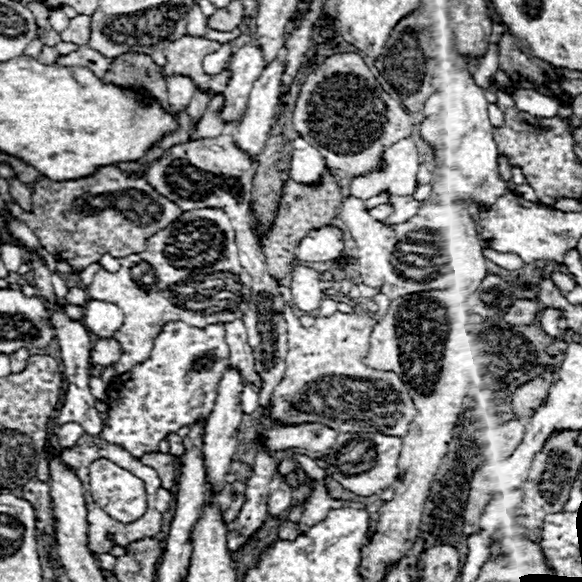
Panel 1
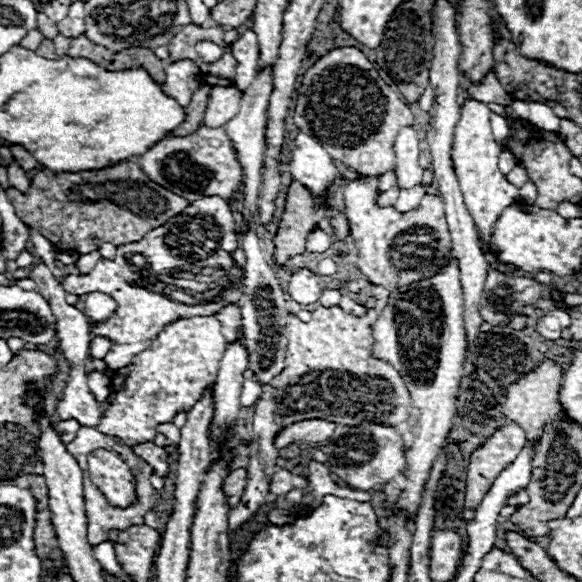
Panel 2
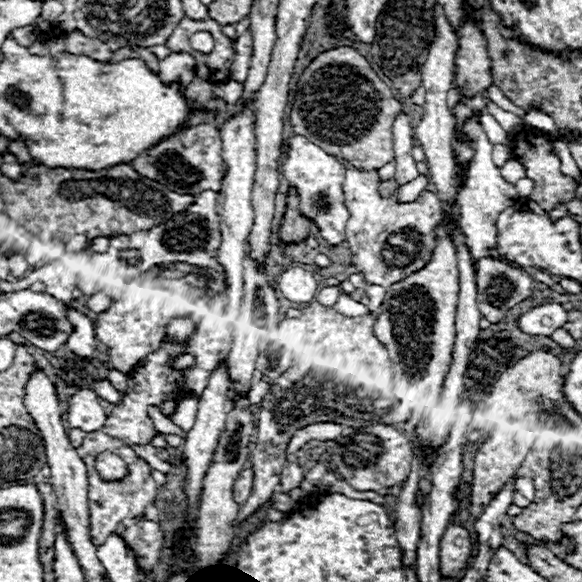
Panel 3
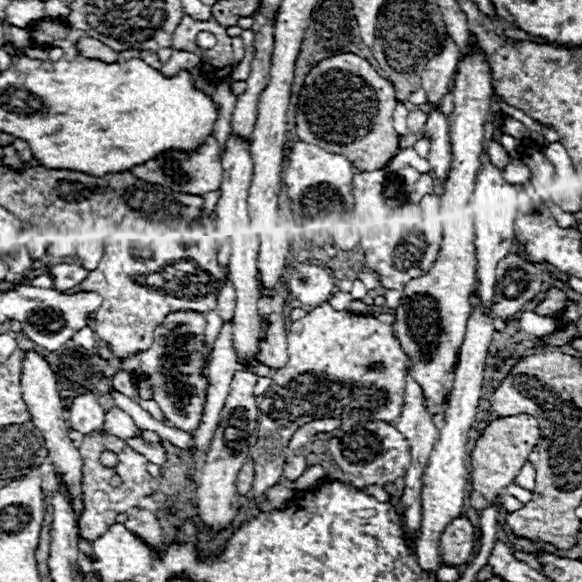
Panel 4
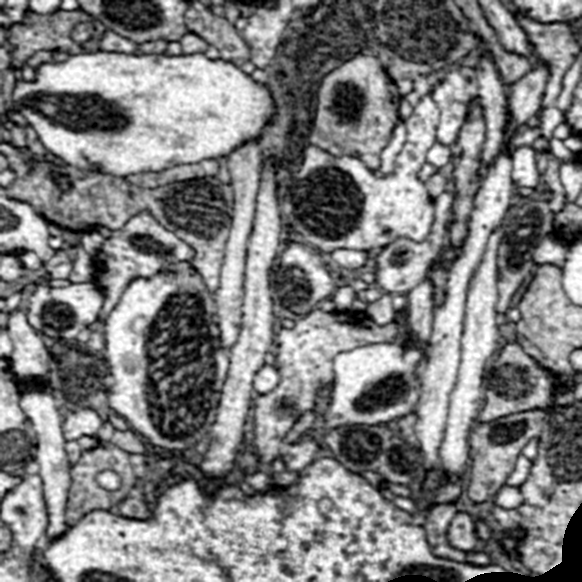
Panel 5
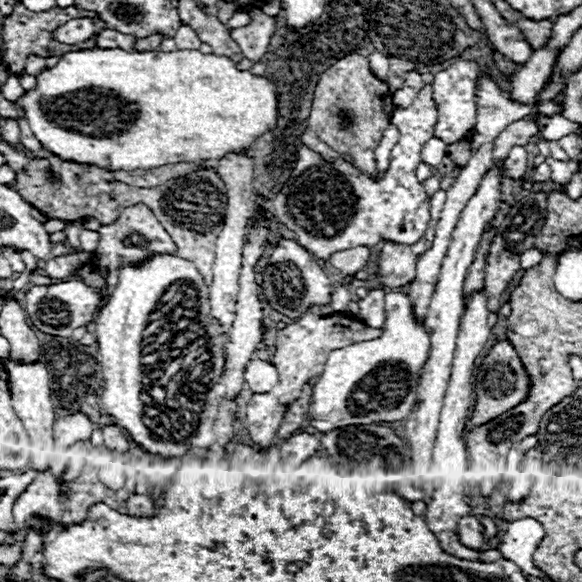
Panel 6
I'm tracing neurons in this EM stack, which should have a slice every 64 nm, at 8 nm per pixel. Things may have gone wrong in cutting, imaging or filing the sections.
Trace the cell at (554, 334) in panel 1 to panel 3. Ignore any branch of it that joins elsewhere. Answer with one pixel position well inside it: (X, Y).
(543, 322)

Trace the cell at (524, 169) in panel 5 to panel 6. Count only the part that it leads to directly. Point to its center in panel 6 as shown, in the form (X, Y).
(519, 171)

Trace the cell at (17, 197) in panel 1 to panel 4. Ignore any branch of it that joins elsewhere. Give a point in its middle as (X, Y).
(10, 157)

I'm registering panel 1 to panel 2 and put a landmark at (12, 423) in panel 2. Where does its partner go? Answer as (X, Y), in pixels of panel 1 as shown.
(13, 430)

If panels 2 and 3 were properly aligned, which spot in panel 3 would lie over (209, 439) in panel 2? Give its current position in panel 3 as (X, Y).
(215, 441)

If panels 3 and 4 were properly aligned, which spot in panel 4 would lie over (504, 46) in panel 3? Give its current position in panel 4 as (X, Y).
(504, 49)

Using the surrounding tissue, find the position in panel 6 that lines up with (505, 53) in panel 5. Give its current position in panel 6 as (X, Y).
(498, 52)

